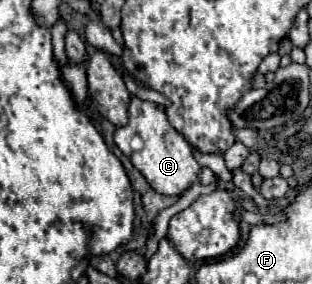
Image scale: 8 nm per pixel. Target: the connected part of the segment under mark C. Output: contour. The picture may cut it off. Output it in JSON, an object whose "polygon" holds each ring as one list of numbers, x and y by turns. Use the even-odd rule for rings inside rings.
{"polygon":[[131,100,129,106,129,124,119,126,115,130,115,144,119,150,133,162,133,166,145,176,149,186,163,194,163,196,181,196,193,186,193,180,199,180,201,166,193,156,191,146,185,142,185,138,171,128,167,122,167,116,157,104,153,102,143,102,143,100],[139,136,143,140,141,150,131,148,131,138]]}

